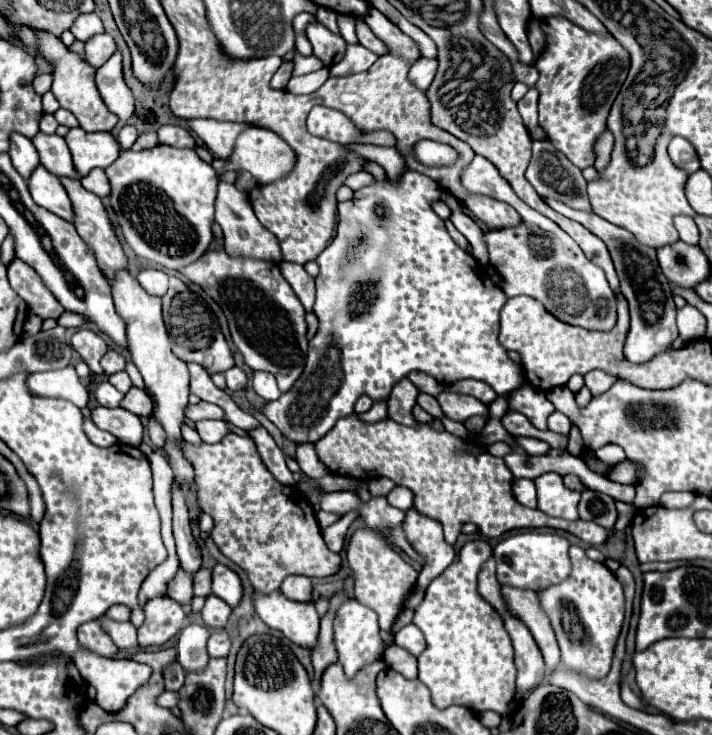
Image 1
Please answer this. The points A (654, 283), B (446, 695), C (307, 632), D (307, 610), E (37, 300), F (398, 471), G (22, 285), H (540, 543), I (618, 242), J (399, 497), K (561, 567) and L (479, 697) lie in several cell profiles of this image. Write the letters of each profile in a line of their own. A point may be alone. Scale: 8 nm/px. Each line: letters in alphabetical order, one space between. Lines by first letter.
A I
B L
C D
E G
F
H K
J

